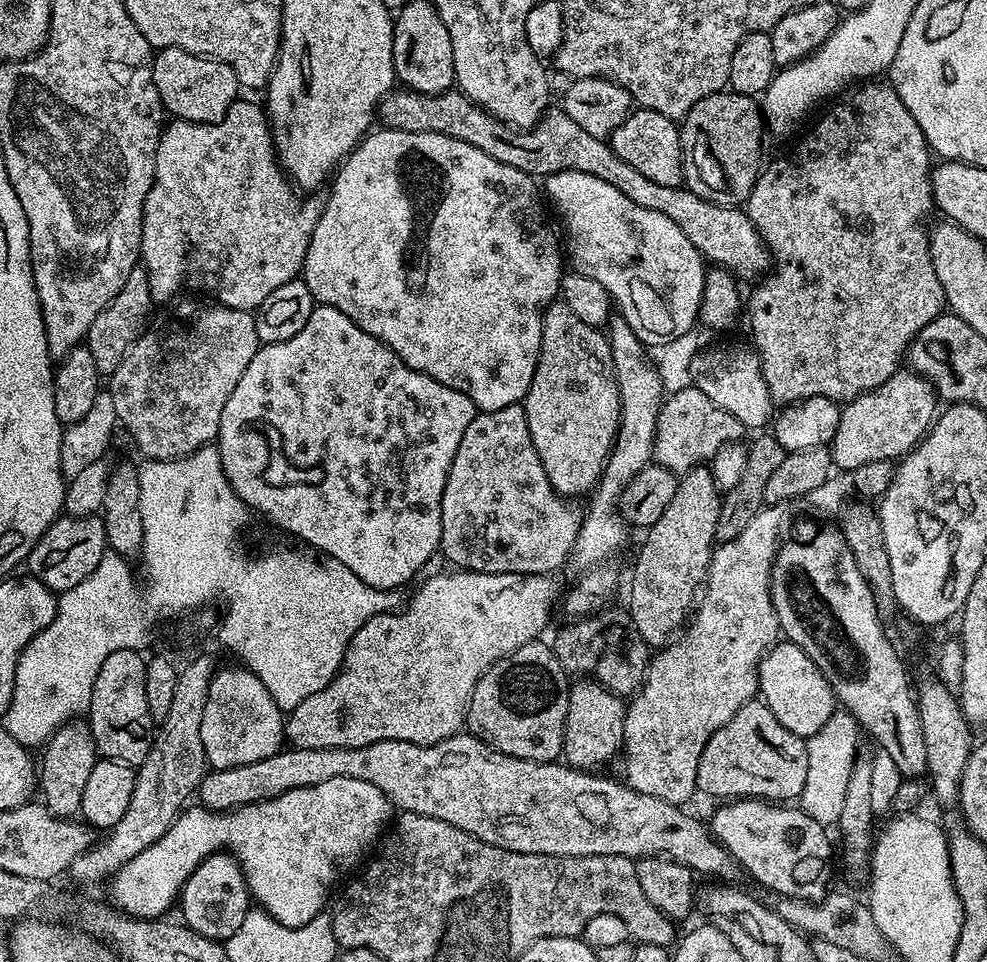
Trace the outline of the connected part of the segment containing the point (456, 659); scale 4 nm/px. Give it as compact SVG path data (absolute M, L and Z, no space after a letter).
M452 570L452 573L440 572L432 576L412 596L412 601L399 610L383 612L374 618L370 618L354 634L354 638L348 643L348 649L344 655L344 664L340 673L331 680L318 694L310 694L306 702L302 702L294 711L287 713L284 722L284 734L287 743L293 748L361 748L370 746L374 742L383 740L401 740L402 742L414 742L415 744L437 744L446 738L455 736L465 727L468 719L468 703L472 700L474 690L488 669L492 668L502 658L514 654L522 646L533 643L536 636L548 624L548 615L552 607L557 607L562 596L562 587L556 581L555 575L549 574L486 574L485 572L469 572L467 570Z

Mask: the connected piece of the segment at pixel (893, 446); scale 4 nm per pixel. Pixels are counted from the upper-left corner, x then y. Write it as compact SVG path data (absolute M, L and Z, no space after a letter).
M898 370L882 386L863 392L840 409L838 434L830 445L832 463L849 472L879 460L903 458L928 434L938 415L938 397L929 380L911 370Z

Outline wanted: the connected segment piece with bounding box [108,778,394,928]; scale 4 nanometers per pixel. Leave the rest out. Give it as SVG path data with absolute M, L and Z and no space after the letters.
M330 778L330 782L291 788L273 800L237 806L230 812L212 812L203 806L192 807L185 807L180 817L170 826L170 830L166 830L166 834L162 834L162 838L158 838L154 846L146 846L142 854L134 854L134 858L130 858L112 873L112 885L108 892L112 895L110 904L113 908L142 920L163 917L167 913L164 911L171 904L173 907L177 903L180 891L184 889L184 883L190 878L192 871L208 856L225 851L235 858L244 872L249 897L255 903L257 900L260 903L257 905L270 913L275 920L282 922L282 926L297 928L325 911L332 887L360 859L363 861L369 855L368 847L372 843L375 845L385 835L394 816L394 809L386 794L382 794L378 786L370 786L370 782L362 782L358 778Z

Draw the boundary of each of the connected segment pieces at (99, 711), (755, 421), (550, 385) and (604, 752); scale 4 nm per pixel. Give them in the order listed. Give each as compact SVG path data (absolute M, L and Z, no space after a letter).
M114 650L114 654L102 662L98 678L94 678L94 690L86 713L97 753L103 759L133 766L144 761L154 735L150 706L146 706L146 660L142 657L134 650Z
M740 346L703 349L691 359L689 376L696 388L702 390L715 405L722 407L728 414L733 414L745 429L760 428L771 421L774 402L766 389L765 379L762 378L760 357L753 349Z
M553 302L544 311L538 362L530 390L522 403L528 433L534 442L534 450L538 450L542 470L546 470L546 478L550 478L550 486L565 498L580 498L576 496L591 493L600 483L604 465L616 442L616 431L620 429L620 387L614 374L607 335L600 328L582 322L566 303Z
M580 678L569 687L568 713L564 723L564 750L563 759L573 768L581 770L600 770L603 764L621 755L624 747L624 727L628 713L625 701L608 688L604 688L594 678Z

